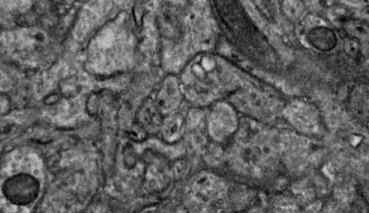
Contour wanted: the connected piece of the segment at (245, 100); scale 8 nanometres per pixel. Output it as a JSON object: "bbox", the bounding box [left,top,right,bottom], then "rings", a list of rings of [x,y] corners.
{"bbox":[178,52,290,126],"rings":[[[203,52],[195,55],[178,75],[186,105],[210,107],[219,100],[231,103],[240,115],[248,115],[270,126],[290,126],[283,118],[282,110],[287,102],[278,90],[242,70],[217,52]]]}

